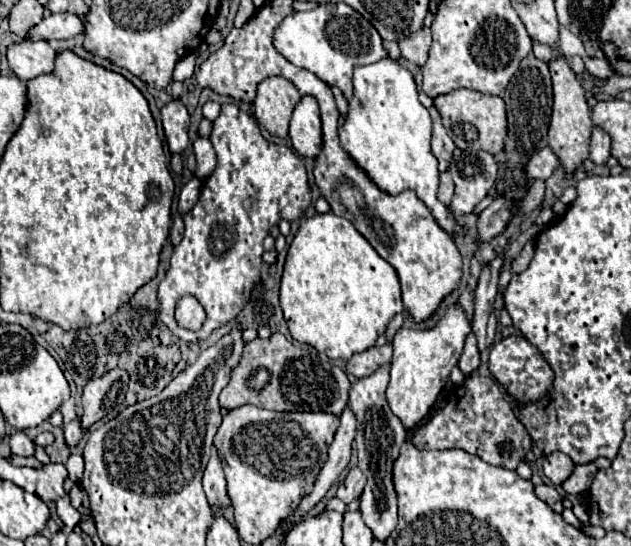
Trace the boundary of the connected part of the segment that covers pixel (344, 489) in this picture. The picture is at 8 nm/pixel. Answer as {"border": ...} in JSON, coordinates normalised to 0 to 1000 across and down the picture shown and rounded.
{"border":[[[556,855],[547,885],[537,888],[537,896],[534,896],[534,910],[547,921],[556,921],[559,914],[572,910],[578,885],[582,885],[582,874],[575,870],[575,863],[569,855]]]}

